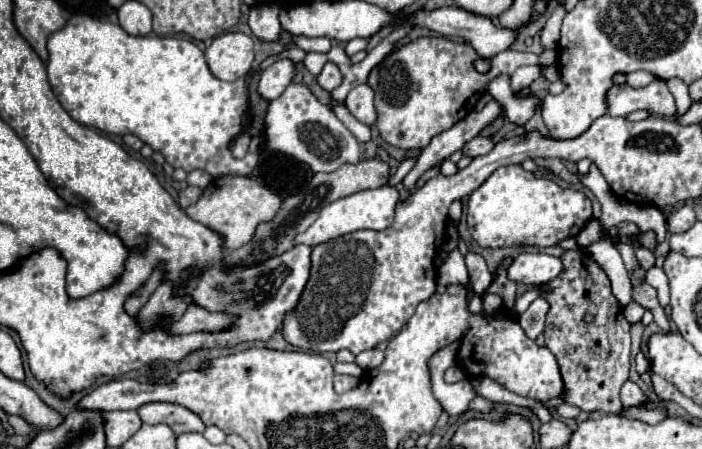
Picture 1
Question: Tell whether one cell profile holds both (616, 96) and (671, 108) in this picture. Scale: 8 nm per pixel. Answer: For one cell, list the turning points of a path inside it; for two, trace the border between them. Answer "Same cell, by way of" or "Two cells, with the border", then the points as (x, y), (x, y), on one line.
Same cell, by way of (628, 95)

